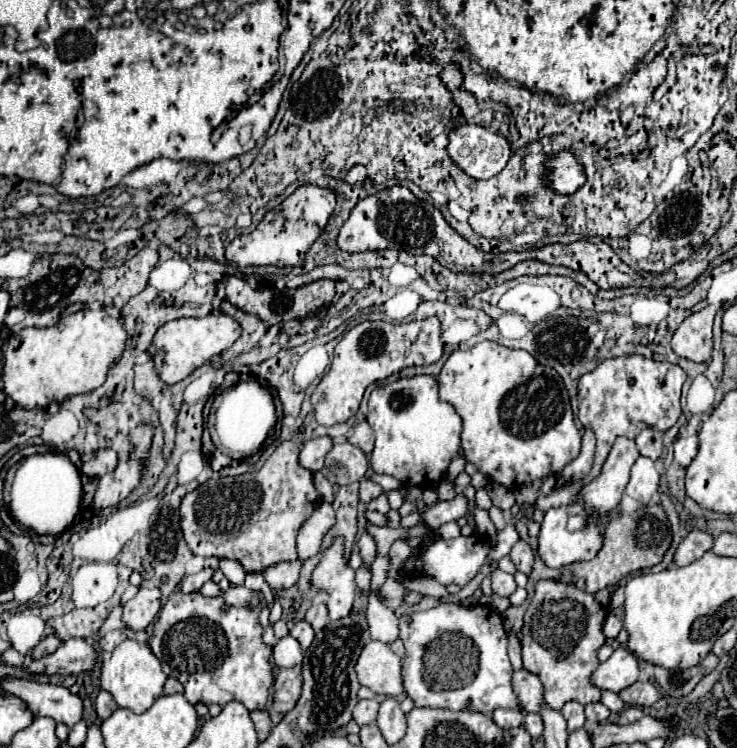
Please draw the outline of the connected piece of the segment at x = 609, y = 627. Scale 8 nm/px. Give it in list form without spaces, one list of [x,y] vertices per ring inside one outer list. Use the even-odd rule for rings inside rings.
[[[609,614],[607,620],[605,620],[605,624],[603,624],[603,634],[607,638],[617,638],[617,634],[621,632],[621,628],[623,628],[623,622],[617,616]]]

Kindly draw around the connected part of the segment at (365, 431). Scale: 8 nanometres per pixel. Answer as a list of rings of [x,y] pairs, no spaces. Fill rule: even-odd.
[[[361,420],[355,428],[353,428],[353,436],[349,438],[349,442],[357,448],[361,448],[365,454],[371,454],[373,450],[373,442],[375,442],[375,436],[373,436],[373,428],[369,426],[367,420]]]

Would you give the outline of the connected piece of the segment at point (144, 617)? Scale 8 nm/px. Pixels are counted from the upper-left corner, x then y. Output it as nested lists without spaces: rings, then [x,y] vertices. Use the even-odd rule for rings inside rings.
[[[139,588],[139,594],[123,606],[123,624],[135,632],[145,630],[161,608],[159,588]]]

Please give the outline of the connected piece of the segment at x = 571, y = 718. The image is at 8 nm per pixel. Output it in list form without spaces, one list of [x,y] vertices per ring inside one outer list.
[[[567,702],[563,706],[561,714],[567,720],[567,730],[569,732],[575,732],[575,730],[583,728],[583,724],[585,724],[585,712],[583,712],[583,706],[579,702]]]

